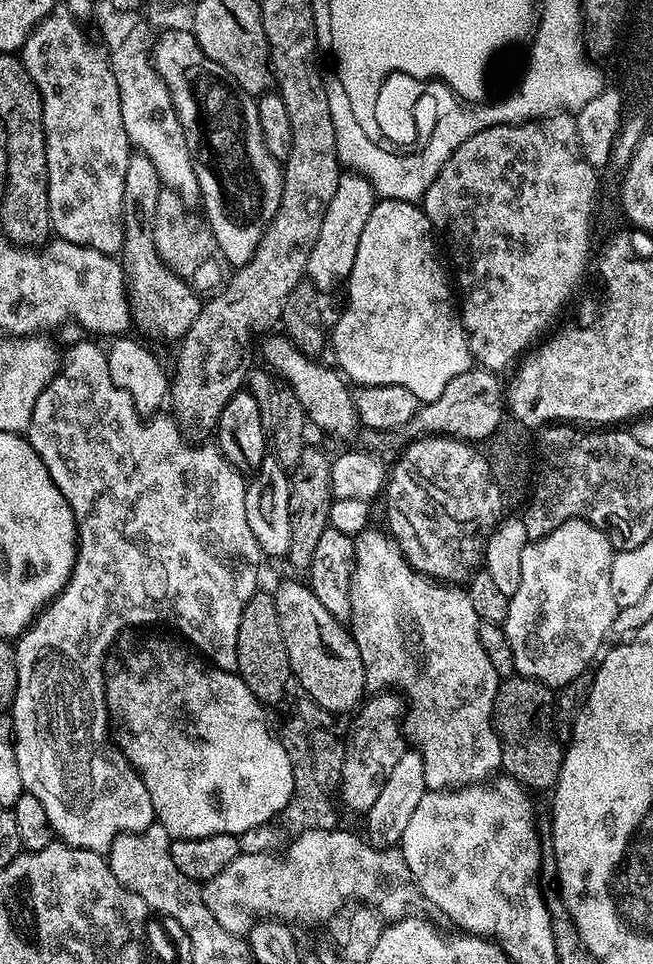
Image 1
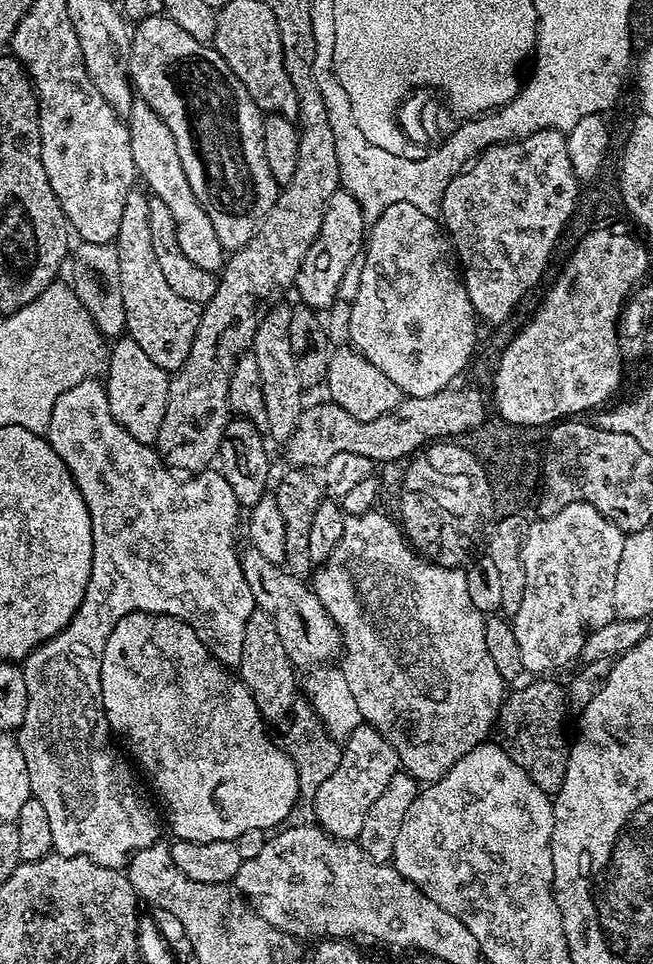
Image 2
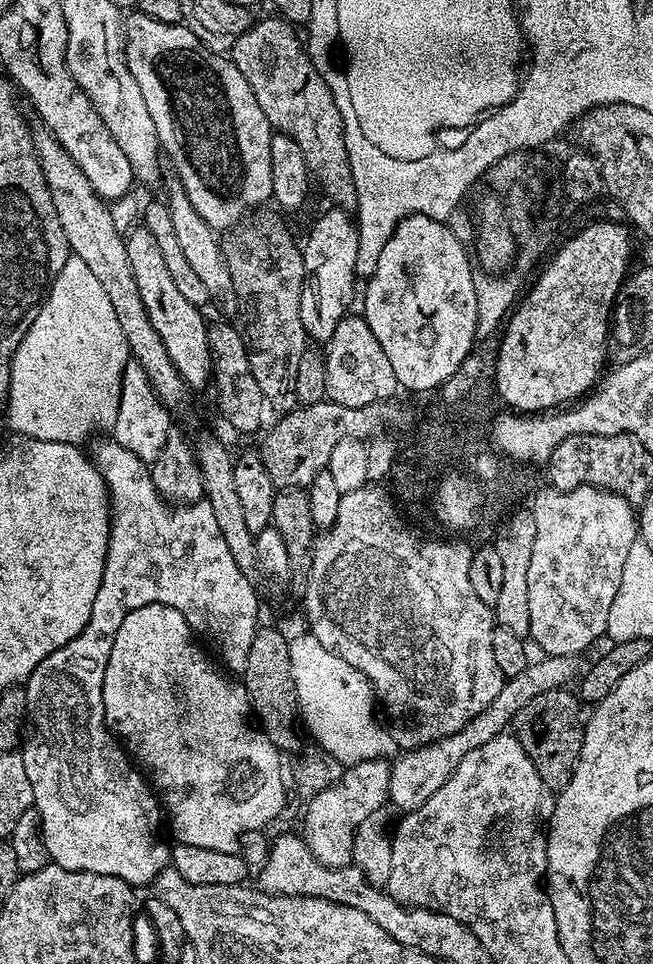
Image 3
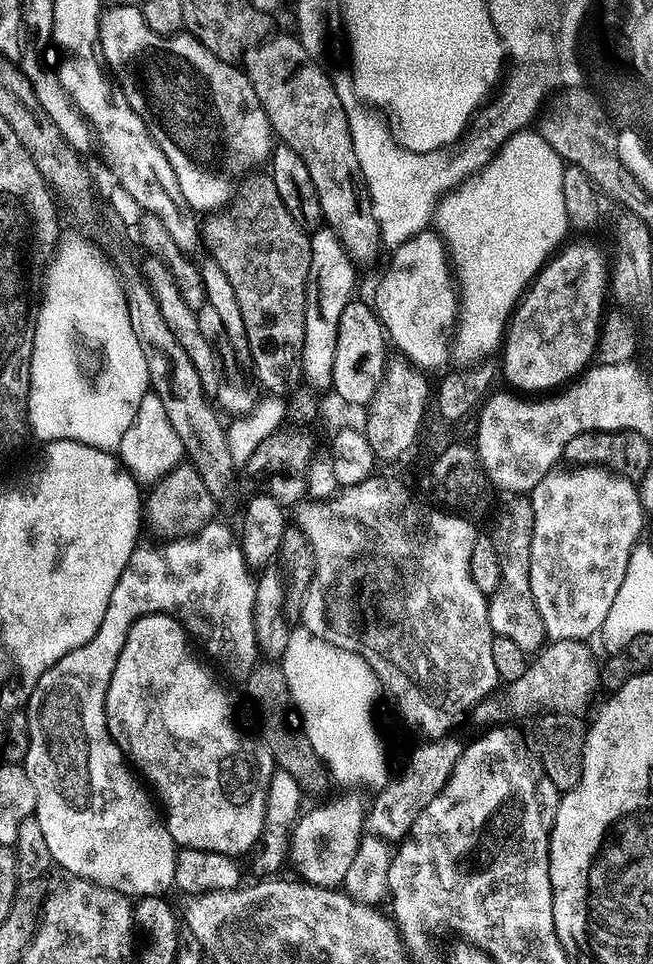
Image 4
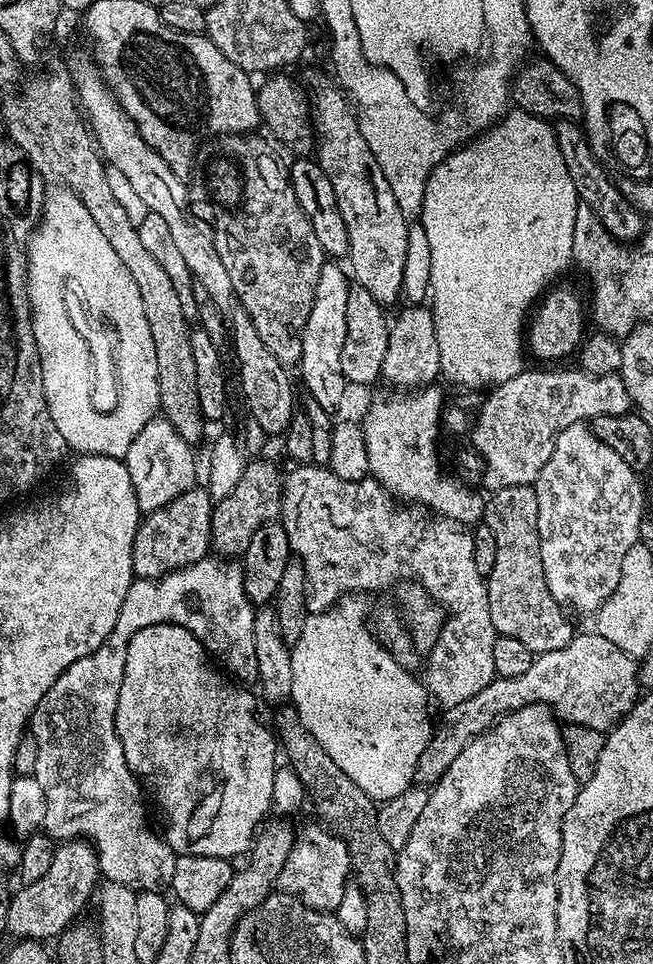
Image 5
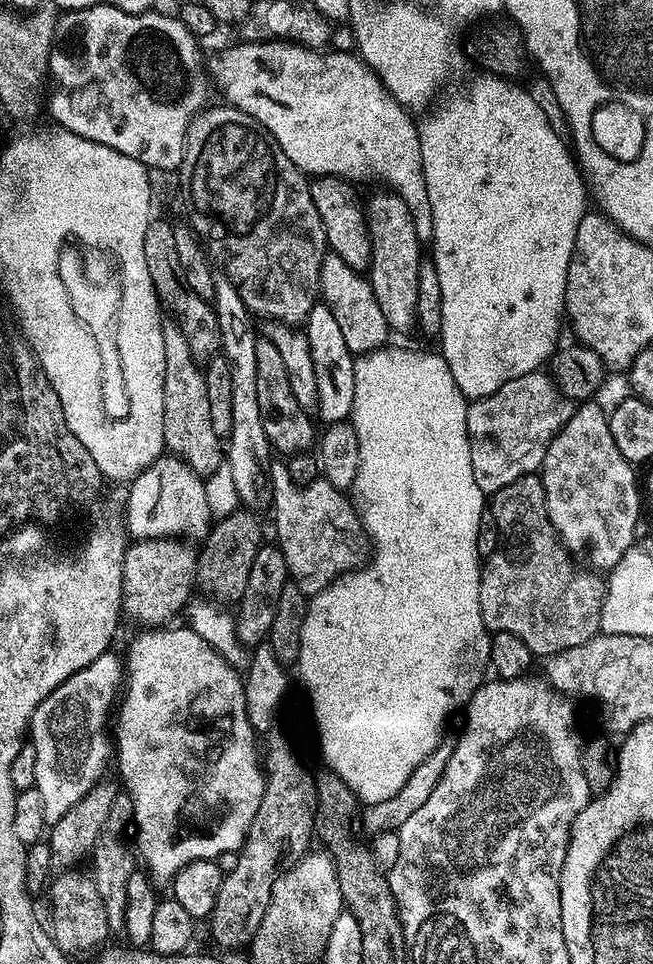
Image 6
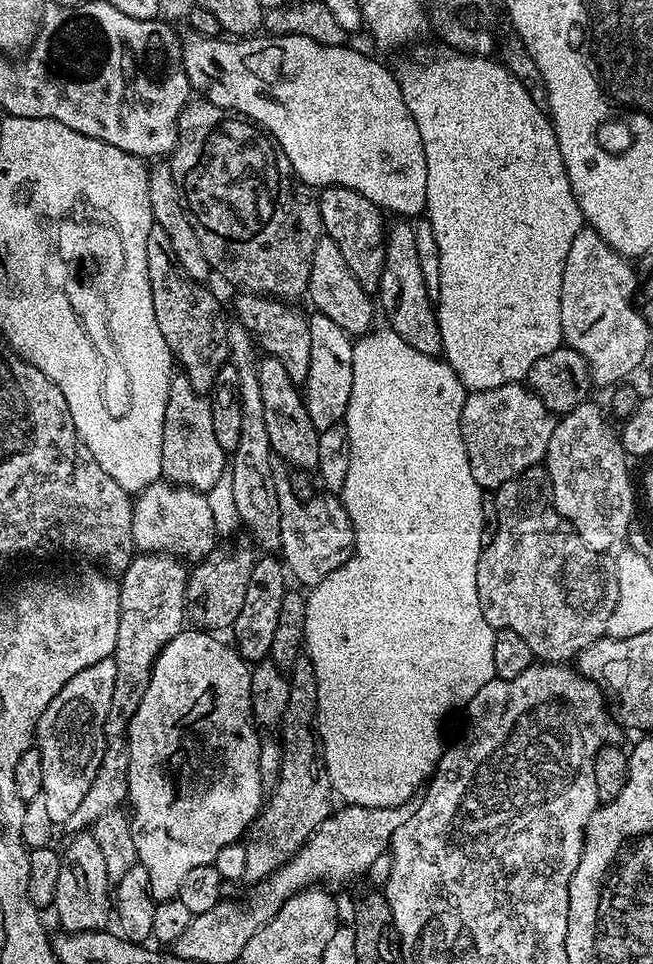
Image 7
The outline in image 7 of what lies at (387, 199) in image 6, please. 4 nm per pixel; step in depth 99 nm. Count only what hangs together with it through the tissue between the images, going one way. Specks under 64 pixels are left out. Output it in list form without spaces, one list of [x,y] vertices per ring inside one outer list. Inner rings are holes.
[[[398,222],[387,229],[384,249],[384,269],[380,272],[378,304],[388,315],[387,323],[392,331],[398,333],[402,342],[414,346],[418,354],[439,357],[444,351],[440,327],[436,321],[433,297],[426,290],[422,270],[418,266],[418,246],[414,246],[415,227],[408,222]]]

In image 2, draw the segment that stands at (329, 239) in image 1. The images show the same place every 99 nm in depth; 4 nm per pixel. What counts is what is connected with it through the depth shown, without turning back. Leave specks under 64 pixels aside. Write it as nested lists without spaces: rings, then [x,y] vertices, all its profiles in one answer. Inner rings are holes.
[[[343,190],[336,192],[330,202],[326,202],[326,214],[322,214],[322,230],[318,230],[314,246],[306,250],[306,258],[296,275],[294,292],[301,296],[299,299],[315,310],[335,305],[338,286],[342,286],[342,278],[346,275],[346,266],[357,260],[365,244],[366,221],[362,206],[356,201],[354,194]]]

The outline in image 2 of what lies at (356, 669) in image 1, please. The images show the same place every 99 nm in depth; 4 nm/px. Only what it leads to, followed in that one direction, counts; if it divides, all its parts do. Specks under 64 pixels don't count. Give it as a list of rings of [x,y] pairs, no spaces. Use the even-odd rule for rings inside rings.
[[[245,548],[240,557],[240,565],[246,584],[250,586],[250,594],[254,594],[256,607],[270,614],[274,630],[278,630],[278,638],[282,638],[282,646],[286,646],[286,654],[292,659],[293,665],[304,670],[309,666],[324,666],[335,661],[332,659],[336,655],[337,659],[342,652],[340,631],[315,591],[305,581],[290,574],[287,568],[270,562],[270,558],[262,558],[256,548]]]

